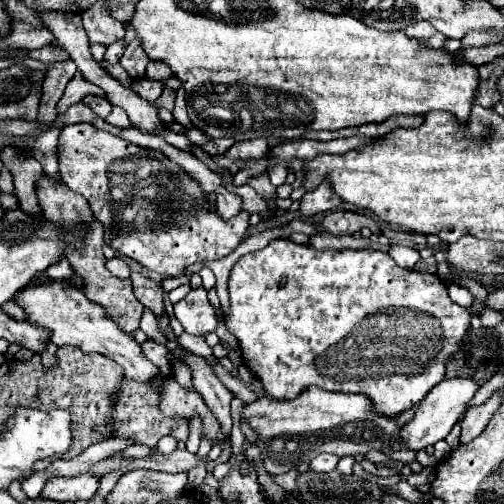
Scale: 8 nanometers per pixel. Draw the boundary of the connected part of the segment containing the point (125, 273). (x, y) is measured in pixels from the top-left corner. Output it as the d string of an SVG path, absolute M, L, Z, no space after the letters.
M115 257L115 259L111 259L111 261L107 261L107 269L115 275L115 277L119 277L119 279L129 279L129 267L123 263L123 259L119 259L119 257Z

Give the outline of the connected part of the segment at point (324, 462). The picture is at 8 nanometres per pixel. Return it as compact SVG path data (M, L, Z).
M319 455L313 459L309 465L310 468L316 472L330 472L335 469L339 457L337 455Z

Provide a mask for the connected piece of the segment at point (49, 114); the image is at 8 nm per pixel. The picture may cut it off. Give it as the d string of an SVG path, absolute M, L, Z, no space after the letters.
M71 59L49 63L49 69L43 79L43 97L41 97L41 107L39 107L39 115L37 115L37 123L41 123L43 129L55 121L55 117L57 117L55 105L63 97L65 85L69 83L69 79L75 73L77 73L77 67Z

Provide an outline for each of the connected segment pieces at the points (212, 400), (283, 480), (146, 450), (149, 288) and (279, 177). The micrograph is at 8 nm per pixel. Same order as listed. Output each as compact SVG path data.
M185 355L183 361L193 371L195 391L205 399L205 405L211 409L211 413L219 421L223 435L229 435L231 427L233 427L233 419L231 419L231 401L233 401L233 395L231 395L231 391L221 385L221 381L213 375L211 367L205 363L203 357Z
M291 470L287 473L275 476L275 482L278 485L281 485L283 489L289 492L295 492L296 486L296 479L298 477L298 472L296 470Z
M133 444L128 447L128 455L122 455L121 453L117 453L117 455L113 455L113 457L123 457L123 458L142 458L150 455L151 448L146 445L137 445Z
M132 272L130 274L130 281L134 294L137 299L151 309L157 317L165 315L165 305L163 305L163 289L159 283L151 281L149 277L145 277L141 273Z
M274 165L269 167L268 173L271 184L277 188L286 182L288 167L285 167L285 165Z

